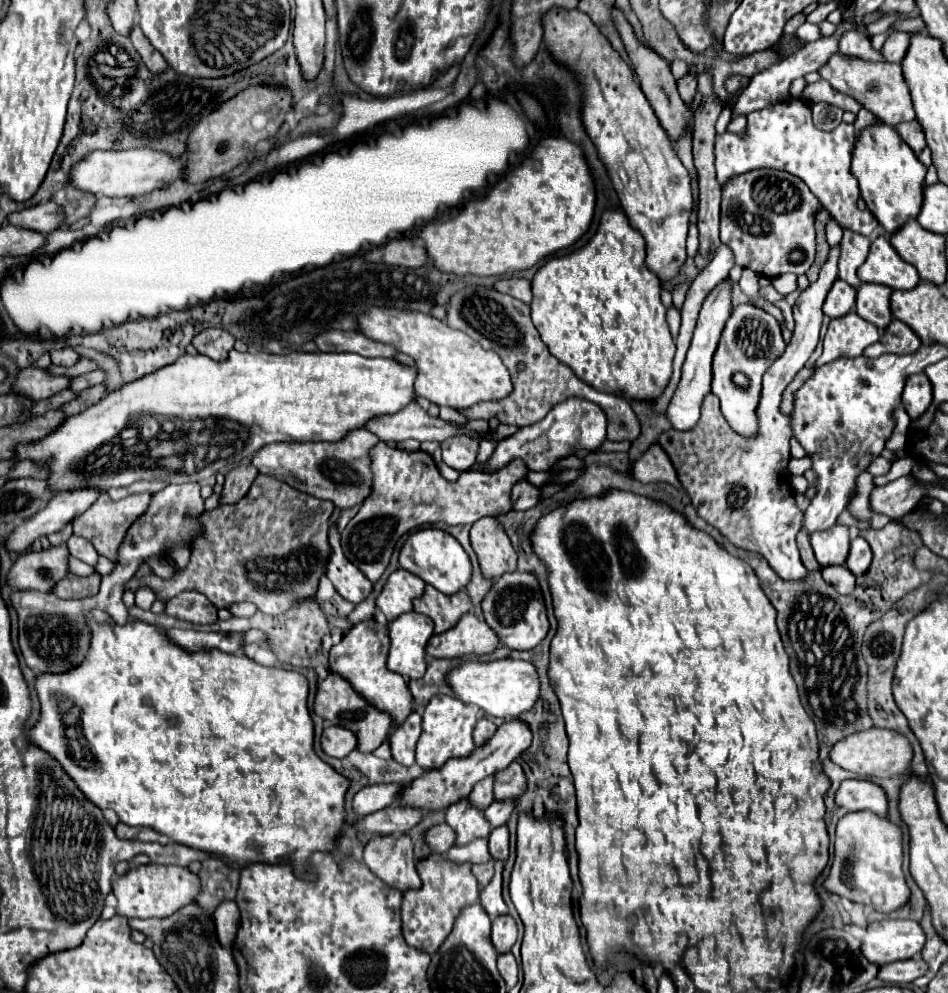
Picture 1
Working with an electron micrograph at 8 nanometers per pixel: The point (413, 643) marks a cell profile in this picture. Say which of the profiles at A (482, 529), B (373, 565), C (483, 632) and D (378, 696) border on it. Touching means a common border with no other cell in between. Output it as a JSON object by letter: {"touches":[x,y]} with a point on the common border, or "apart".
{"A":"apart","B":"apart","C":{"touches":[426,645]},"D":{"touches":[387,656]}}

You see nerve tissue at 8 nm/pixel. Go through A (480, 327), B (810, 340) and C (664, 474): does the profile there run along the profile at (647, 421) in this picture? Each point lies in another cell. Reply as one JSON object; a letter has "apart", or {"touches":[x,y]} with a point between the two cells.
{"A":{"touches":[637,420]},"B":{"touches":[662,433]},"C":{"touches":[644,453]}}

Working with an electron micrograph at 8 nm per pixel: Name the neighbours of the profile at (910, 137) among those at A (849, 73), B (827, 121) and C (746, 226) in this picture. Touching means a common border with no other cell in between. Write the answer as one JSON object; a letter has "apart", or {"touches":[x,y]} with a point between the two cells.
{"A":{"touches":[905,121]},"B":"apart","C":"apart"}

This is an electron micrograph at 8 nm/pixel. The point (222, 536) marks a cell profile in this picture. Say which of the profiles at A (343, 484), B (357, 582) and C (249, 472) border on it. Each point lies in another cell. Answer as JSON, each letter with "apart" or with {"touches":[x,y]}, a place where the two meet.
{"A":{"touches":[299,490]},"B":{"touches":[327,560]},"C":{"touches":[243,496]}}

